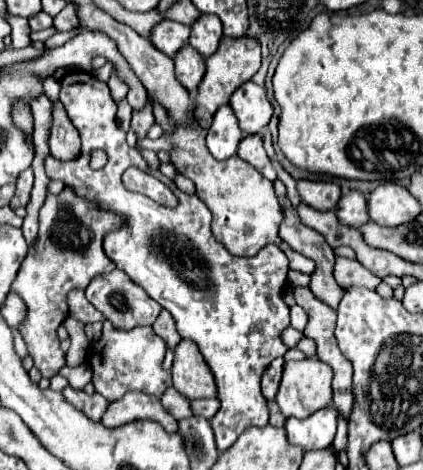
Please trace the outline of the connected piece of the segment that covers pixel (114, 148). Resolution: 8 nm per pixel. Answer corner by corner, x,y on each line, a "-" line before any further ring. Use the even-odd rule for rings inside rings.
71,70
63,76
60,102
81,134
81,154
65,162
45,156
45,172
51,180
61,180
97,208
125,216
125,224
105,234
103,250
119,270
169,310
183,338
197,342
217,382
221,408
213,416
211,426
217,450
223,452
245,428
263,428
269,424
269,408
261,394
259,380
263,370
289,350
281,340
281,332
289,326
289,308
281,298
287,284
289,260
275,244
265,246
253,258
229,254
211,234
209,208
197,196
183,194
175,182
167,180
161,172
149,170
139,150
127,146
125,132
115,118
117,104
111,100
105,82
97,80
93,74
-
93,148
101,148
107,154
107,164
99,170
89,168
89,152
-
127,166
155,174
155,178
175,192
179,204
165,208
143,194
127,190
121,182
121,174

